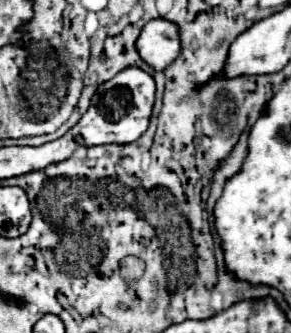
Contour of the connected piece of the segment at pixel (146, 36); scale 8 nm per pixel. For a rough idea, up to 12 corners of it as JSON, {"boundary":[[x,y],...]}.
{"boundary":[[147,22],[137,52],[153,70],[179,56],[177,26]]}

